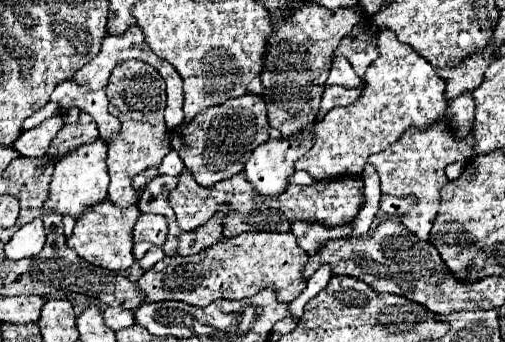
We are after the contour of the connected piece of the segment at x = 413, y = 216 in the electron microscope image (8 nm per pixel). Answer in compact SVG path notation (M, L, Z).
M435 121L429 127L409 127L395 145L387 147L381 153L369 157L369 163L377 169L381 177L381 193L395 197L415 197L417 205L401 215L403 225L413 231L419 239L427 239L431 225L437 217L437 209L441 203L439 189L447 183L445 167L455 161L467 161L471 157L471 149L475 145L473 133L469 133L463 141L457 141L455 133L443 125L443 121Z

